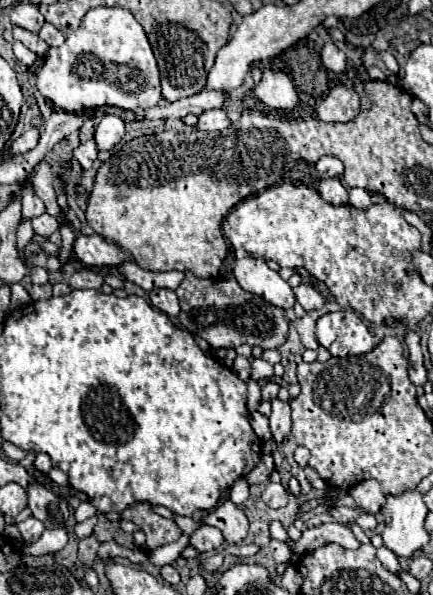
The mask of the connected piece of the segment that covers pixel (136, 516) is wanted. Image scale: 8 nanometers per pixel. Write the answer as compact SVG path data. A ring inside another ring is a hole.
M137 502L137 504L127 507L122 512L121 518L134 522L145 532L147 540L145 540L143 550L147 550L147 552L151 552L163 544L175 542L181 536L179 526L173 520L157 516L153 512L152 505L147 502Z

